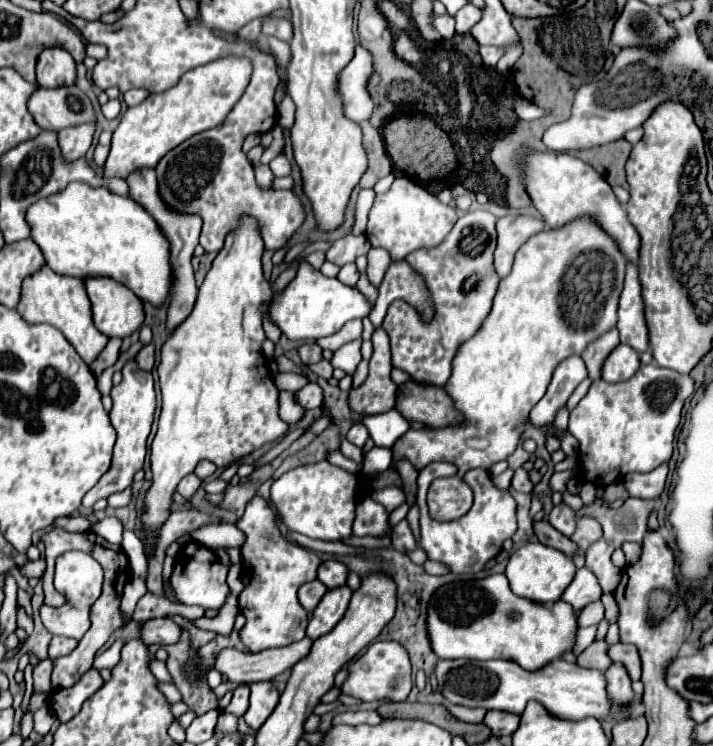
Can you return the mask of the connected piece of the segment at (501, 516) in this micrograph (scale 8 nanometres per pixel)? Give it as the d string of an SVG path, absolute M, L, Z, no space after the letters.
M431 463L429 467L419 471L419 479L417 479L417 483L419 483L417 505L419 505L419 513L421 513L421 543L419 543L419 547L427 553L429 559L449 565L453 573L477 573L483 569L483 565L489 559L493 559L501 551L503 541L511 539L515 535L517 505L507 489L499 489L493 485L489 471L471 469L463 475L467 485L475 493L475 501L473 501L473 507L469 509L469 513L463 515L461 519L455 519L449 523L435 521L429 517L429 511L427 511L427 503L425 503L427 489L435 479L453 477L453 475L457 475L457 467L451 463Z

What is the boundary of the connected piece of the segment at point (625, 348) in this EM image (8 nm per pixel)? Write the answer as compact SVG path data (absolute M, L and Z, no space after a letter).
M619 345L613 351L613 355L609 355L609 361L605 361L601 377L609 383L627 381L637 373L639 367L641 367L639 353L633 351L629 345Z

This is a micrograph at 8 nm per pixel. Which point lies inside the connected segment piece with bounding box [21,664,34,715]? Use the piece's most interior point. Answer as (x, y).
(28, 679)

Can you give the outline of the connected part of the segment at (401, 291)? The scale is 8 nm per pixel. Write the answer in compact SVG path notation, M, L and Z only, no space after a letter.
M405 261L391 263L385 273L383 283L379 285L377 301L373 303L373 309L369 313L369 319L375 327L379 327L383 323L387 307L395 299L403 299L413 305L421 313L424 321L430 321L433 318L433 303L427 297L427 289L423 285L423 279L417 273L413 273L409 263L405 263Z

